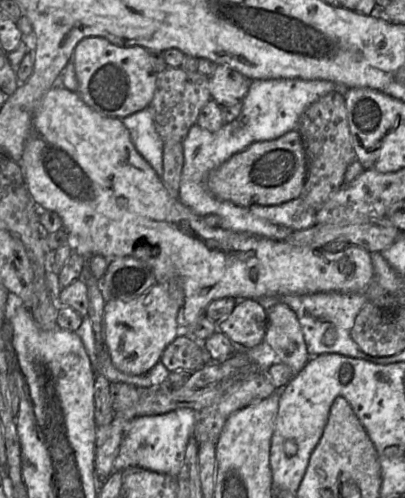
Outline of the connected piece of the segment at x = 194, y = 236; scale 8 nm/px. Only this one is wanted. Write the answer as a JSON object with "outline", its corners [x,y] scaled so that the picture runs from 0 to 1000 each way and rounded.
{"outline":[[[148,169],[121,179],[104,197],[84,229],[79,251],[62,283],[54,315],[44,325],[77,396],[99,420],[138,426],[153,440],[156,458],[188,478],[188,506],[207,518],[252,512],[264,518],[326,514],[363,530],[380,548],[385,568],[410,570],[422,560],[444,560],[454,582],[454,608],[444,620],[447,669],[474,675],[479,649],[504,633],[509,616],[528,602],[575,596],[583,602],[637,600],[667,592],[758,592],[788,586],[896,588],[923,558],[923,538],[916,510],[896,498],[862,490],[835,506],[807,506],[798,500],[773,500],[758,494],[731,494],[701,482],[672,482],[607,468],[575,466],[551,458],[521,458],[501,446],[501,436],[484,432],[454,412],[442,398],[427,398],[412,386],[400,357],[378,335],[338,303],[319,261],[301,239],[262,233],[217,213],[193,185],[178,185]]]}

